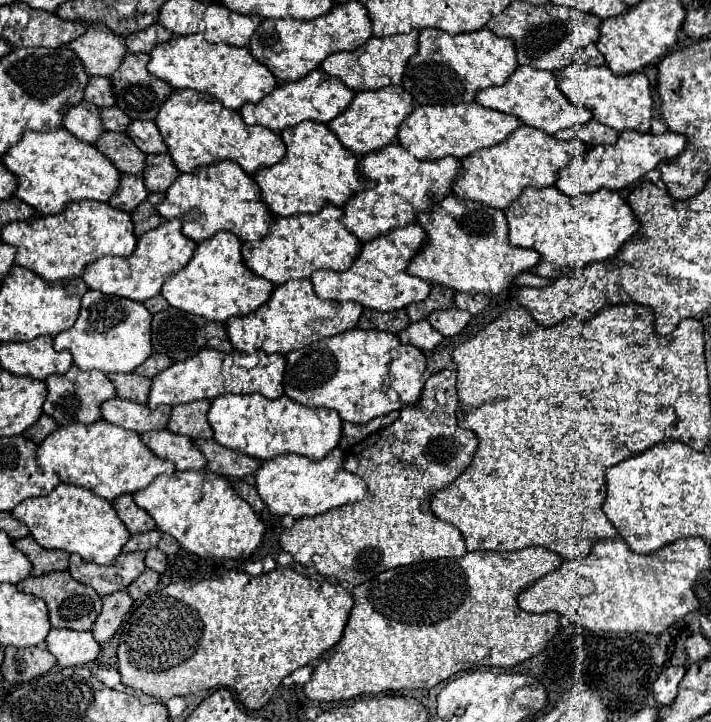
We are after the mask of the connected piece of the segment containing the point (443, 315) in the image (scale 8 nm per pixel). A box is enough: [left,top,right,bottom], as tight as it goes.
[428,307,470,337]

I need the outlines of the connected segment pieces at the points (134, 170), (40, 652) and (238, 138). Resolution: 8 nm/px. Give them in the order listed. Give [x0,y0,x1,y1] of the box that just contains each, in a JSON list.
[[96,131,146,175],[2,647,56,685],[156,89,286,175]]

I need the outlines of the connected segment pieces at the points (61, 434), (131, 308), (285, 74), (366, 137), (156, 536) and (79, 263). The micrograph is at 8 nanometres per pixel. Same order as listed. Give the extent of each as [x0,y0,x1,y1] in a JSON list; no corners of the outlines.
[[38,421,176,501],[54,291,152,373],[250,1,372,81],[328,85,412,155],[124,529,160,553],[2,201,138,283]]

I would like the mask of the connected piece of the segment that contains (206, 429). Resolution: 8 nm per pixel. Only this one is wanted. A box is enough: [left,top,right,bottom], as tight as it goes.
[168,399,214,435]

